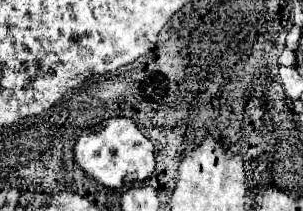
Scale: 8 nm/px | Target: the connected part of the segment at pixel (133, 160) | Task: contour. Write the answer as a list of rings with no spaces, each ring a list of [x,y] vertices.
[[[109,118],[95,130],[87,130],[77,136],[73,146],[73,156],[77,166],[97,184],[105,188],[121,188],[127,178],[145,180],[155,170],[153,142],[141,134],[131,118]]]

